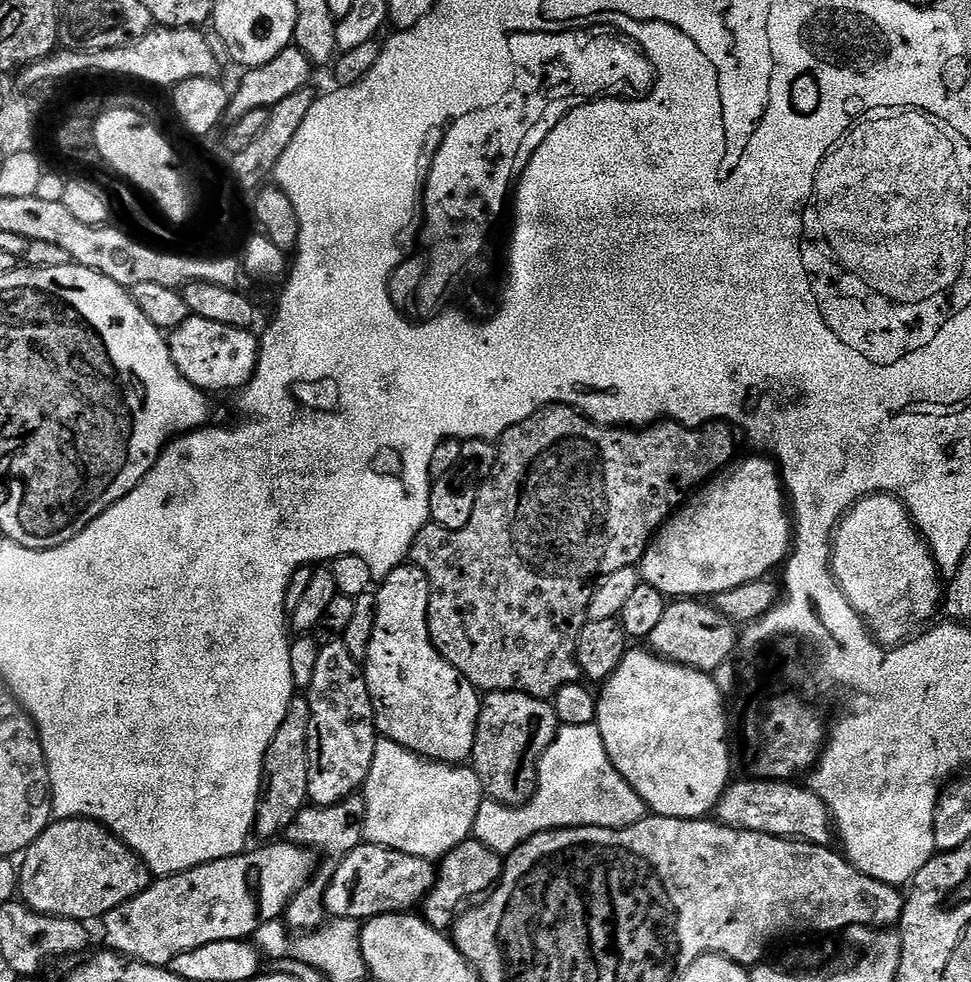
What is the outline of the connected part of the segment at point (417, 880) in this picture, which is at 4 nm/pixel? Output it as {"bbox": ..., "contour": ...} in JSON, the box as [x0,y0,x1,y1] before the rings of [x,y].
{"bbox":[324,842,437,922],"contour":[[[361,842],[339,861],[324,890],[324,909],[329,917],[367,922],[376,916],[407,913],[423,905],[436,881],[437,865],[431,860],[383,848],[381,844]]]}

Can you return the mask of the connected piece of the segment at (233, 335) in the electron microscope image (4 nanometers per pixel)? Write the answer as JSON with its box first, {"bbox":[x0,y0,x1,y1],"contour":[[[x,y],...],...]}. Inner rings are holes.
{"bbox":[167,315,260,393],"contour":[[[189,315],[182,326],[171,329],[167,337],[168,349],[174,358],[174,366],[194,387],[205,393],[228,392],[231,388],[243,389],[256,373],[260,357],[260,341],[257,333],[247,328],[222,326],[222,322]]]}

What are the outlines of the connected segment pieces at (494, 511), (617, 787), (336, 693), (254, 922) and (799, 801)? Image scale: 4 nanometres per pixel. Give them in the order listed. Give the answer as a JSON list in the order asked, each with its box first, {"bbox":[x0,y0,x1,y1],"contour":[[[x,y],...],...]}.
[{"bbox":[411,406,737,701],"contour":[[[567,406],[542,408],[539,412],[530,414],[530,418],[510,426],[510,430],[506,430],[500,436],[496,450],[496,465],[491,476],[480,484],[470,522],[466,522],[462,530],[446,530],[430,522],[412,543],[411,563],[421,568],[428,579],[428,629],[432,645],[440,651],[442,658],[450,662],[450,666],[454,666],[454,670],[462,673],[484,694],[521,692],[539,700],[551,701],[556,692],[562,690],[562,686],[577,683],[582,673],[579,662],[576,661],[576,647],[580,631],[589,621],[588,607],[591,598],[594,597],[596,583],[602,581],[605,576],[617,573],[618,570],[639,565],[653,536],[668,521],[669,516],[681,507],[697,488],[733,463],[732,455],[736,452],[735,435],[737,436],[737,433],[724,422],[701,424],[698,428],[687,428],[685,424],[675,422],[657,422],[639,430],[605,426],[595,424],[584,413]]]},{"bbox":[472,724,645,854],"contour":[[[566,724],[557,731],[554,742],[542,754],[536,771],[535,794],[519,808],[485,798],[478,806],[478,818],[474,818],[472,836],[478,842],[490,846],[490,850],[507,854],[540,832],[552,832],[556,828],[628,828],[644,819],[645,815],[644,799],[628,785],[622,774],[618,774],[614,762],[610,762],[610,754],[606,754],[606,742],[602,742],[602,734],[595,724]]]},{"bbox":[306,639,376,808],"contour":[[[343,639],[325,643],[318,654],[314,682],[306,690],[310,706],[310,786],[308,799],[317,808],[334,806],[363,789],[374,762],[376,715],[361,661],[346,650]]]},{"bbox":[102,842,318,966],"contour":[[[268,842],[260,847],[264,848],[254,849],[255,847],[253,847],[251,850],[241,852],[238,856],[222,858],[214,862],[206,862],[202,866],[194,866],[190,870],[179,872],[173,876],[162,876],[153,879],[151,883],[149,883],[148,888],[142,890],[142,894],[138,894],[133,900],[122,902],[122,906],[114,906],[114,910],[110,910],[102,917],[102,925],[104,924],[104,940],[108,943],[105,945],[107,945],[111,951],[119,952],[121,956],[127,956],[129,960],[140,960],[144,964],[168,966],[171,965],[174,958],[178,958],[178,954],[186,954],[186,950],[198,950],[198,946],[210,946],[210,942],[248,940],[252,938],[258,928],[264,923],[270,923],[272,920],[279,920],[283,917],[285,910],[288,908],[288,903],[303,890],[318,868],[318,865],[315,864],[317,853],[311,848],[301,848],[299,844],[290,844],[287,842]]]},{"bbox":[714,780,834,845],"contour":[[[740,780],[729,783],[722,798],[717,802],[714,816],[719,823],[731,828],[754,830],[787,840],[808,840],[812,844],[831,845],[834,840],[834,825],[828,808],[807,787],[800,782],[783,780]]]}]

